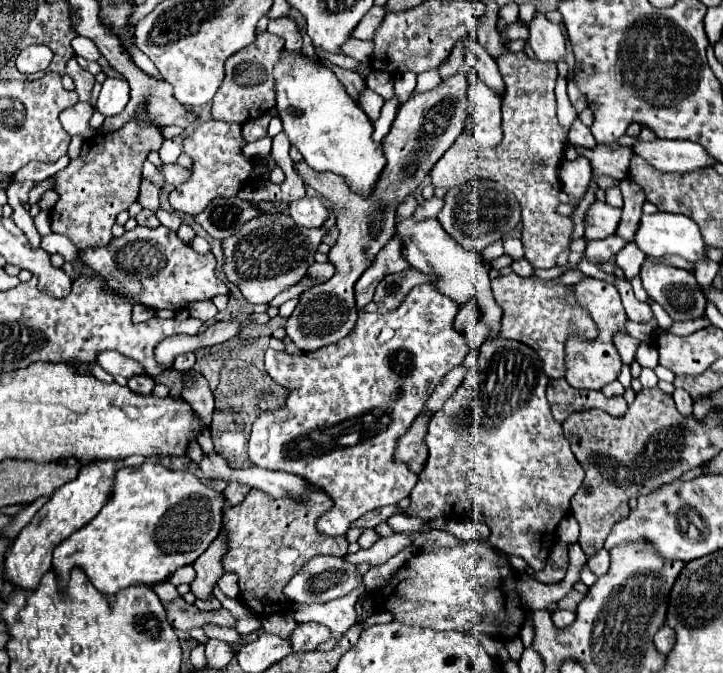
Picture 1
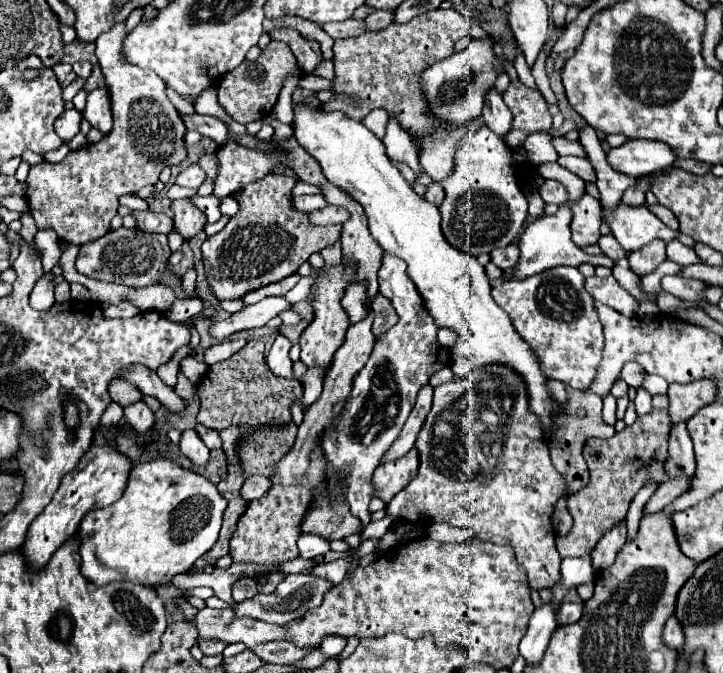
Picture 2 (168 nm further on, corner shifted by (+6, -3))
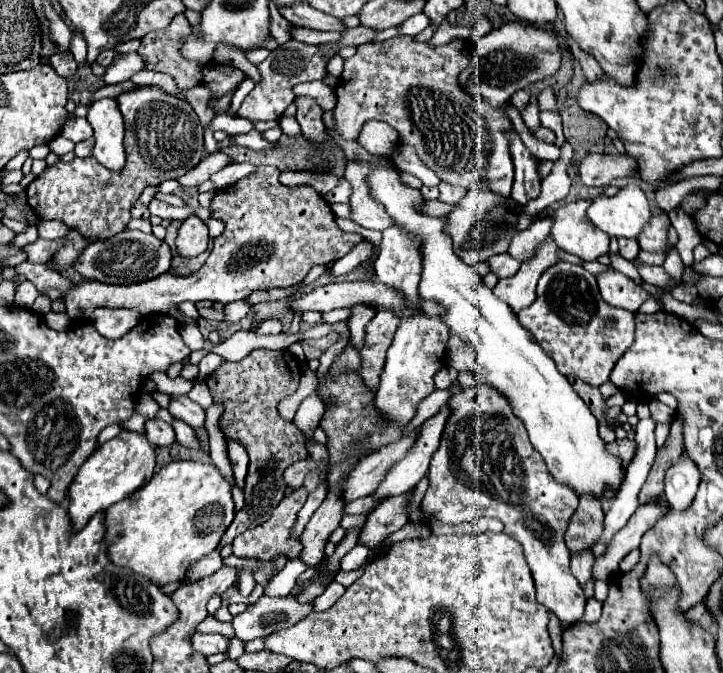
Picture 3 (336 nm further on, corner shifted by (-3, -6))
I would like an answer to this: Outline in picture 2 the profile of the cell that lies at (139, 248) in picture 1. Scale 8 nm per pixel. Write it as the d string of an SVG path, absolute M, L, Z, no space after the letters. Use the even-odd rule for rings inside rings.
M117 229L109 231L97 241L85 243L79 247L77 255L77 271L99 281L119 283L127 287L147 287L147 285L167 285L179 299L185 299L183 281L177 273L171 273L167 267L171 249L167 245L167 235L161 233L145 233L139 229Z

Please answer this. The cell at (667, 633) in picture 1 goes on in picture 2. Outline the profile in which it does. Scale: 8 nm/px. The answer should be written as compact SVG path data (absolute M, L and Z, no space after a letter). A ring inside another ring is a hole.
M669 617L669 621L665 623L663 643L671 649L681 649L683 647L683 631L681 631L681 625L677 623L675 617Z

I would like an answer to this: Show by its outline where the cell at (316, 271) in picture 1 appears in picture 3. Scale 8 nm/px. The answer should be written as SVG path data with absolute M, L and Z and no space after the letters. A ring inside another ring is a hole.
M238 300L238 302L230 302L230 304L224 304L222 312L224 312L224 320L226 322L240 322L248 312L250 312L250 304L246 304L244 300Z

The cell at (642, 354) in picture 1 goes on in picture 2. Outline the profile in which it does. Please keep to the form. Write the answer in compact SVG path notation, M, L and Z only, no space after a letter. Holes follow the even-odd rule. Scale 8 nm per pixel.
M625 363L619 375L619 379L623 379L629 387L635 387L635 389L643 383L643 377L645 377L645 371L643 367L639 367L639 363Z

